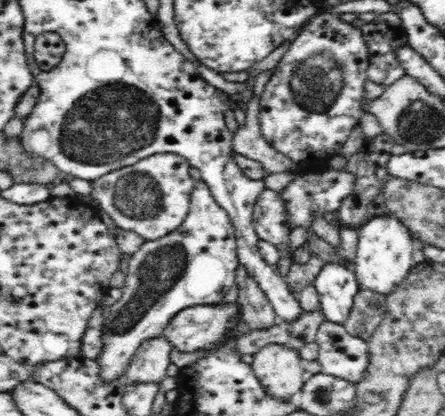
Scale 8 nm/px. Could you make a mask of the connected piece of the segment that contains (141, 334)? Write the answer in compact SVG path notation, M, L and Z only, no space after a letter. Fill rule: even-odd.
M202 179L199 180L191 192L190 211L183 223L168 236L146 241L137 253L126 256L122 296L106 309L101 327L104 349L95 359L99 362L101 380L110 382L125 376L131 357L139 347L153 337L162 337L171 317L175 317L182 309L220 303L227 291L235 286L235 271L239 265L236 247L235 230L229 215L215 202L208 185Z

